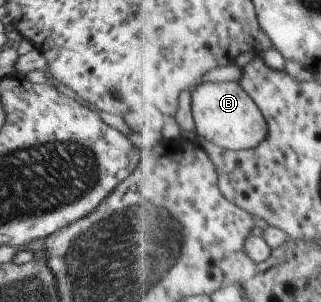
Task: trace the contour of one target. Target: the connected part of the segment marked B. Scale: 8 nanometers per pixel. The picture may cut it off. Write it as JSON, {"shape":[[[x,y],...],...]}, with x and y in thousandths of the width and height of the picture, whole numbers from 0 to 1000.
{"shape":[[[629,275],[598,305],[598,374],[617,454],[732,500],[807,487],[841,454],[841,407],[754,275]]]}

